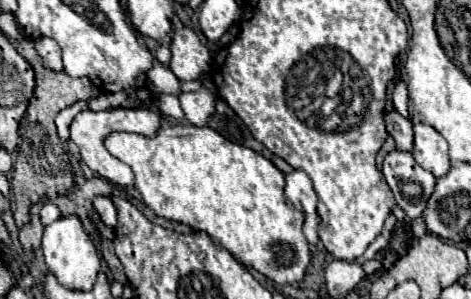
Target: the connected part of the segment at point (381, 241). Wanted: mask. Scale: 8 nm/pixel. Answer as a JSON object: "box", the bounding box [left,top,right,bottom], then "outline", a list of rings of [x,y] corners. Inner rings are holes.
{"box":[356,214,396,264],"outline":[[[390,214],[388,216],[388,220],[384,222],[384,228],[382,228],[382,232],[376,236],[376,240],[368,246],[368,250],[364,252],[364,256],[360,256],[356,262],[358,264],[364,264],[366,260],[372,260],[374,256],[376,256],[376,252],[380,252],[382,248],[386,248],[388,246],[388,242],[390,242],[390,234],[392,234],[392,228],[394,228],[394,224],[396,224],[396,218]]]}

